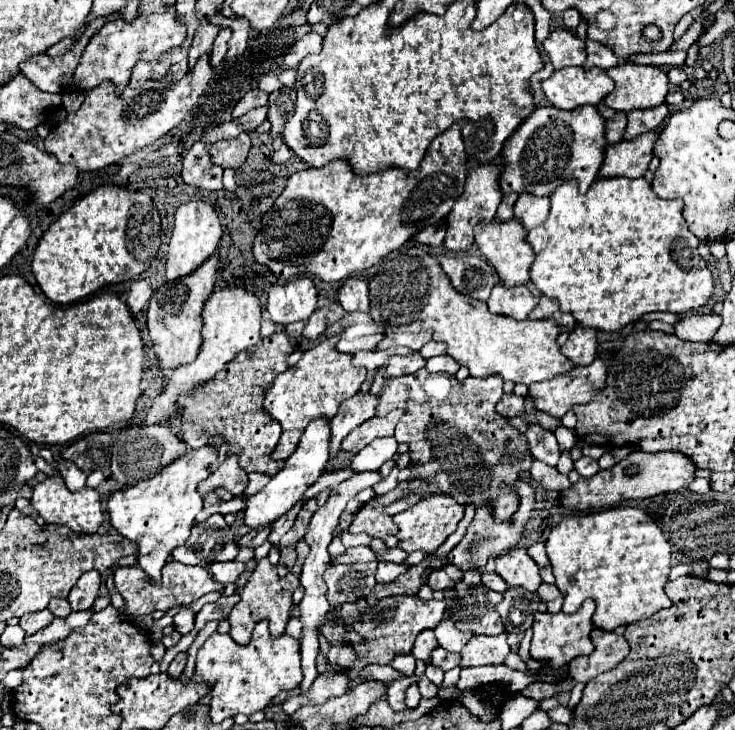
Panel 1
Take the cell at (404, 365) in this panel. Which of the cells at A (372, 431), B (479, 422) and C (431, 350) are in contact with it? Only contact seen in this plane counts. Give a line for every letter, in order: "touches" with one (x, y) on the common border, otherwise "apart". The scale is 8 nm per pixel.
A: apart
B: touches (406, 374)
C: touches (422, 356)

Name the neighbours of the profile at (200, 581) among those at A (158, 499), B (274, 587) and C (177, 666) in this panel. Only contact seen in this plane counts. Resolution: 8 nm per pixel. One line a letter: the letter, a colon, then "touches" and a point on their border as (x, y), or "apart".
A: touches (150, 577)
B: apart
C: apart

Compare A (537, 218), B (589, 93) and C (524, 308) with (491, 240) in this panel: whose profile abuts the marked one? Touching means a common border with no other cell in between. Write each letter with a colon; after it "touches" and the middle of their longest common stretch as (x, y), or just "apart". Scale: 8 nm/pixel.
A: touches (520, 222)
B: apart
C: touches (513, 286)

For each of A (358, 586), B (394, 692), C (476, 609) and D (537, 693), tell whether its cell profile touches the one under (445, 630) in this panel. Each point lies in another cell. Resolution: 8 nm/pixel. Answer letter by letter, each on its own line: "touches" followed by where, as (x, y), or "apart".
A: apart
B: apart
C: touches (459, 629)
D: apart

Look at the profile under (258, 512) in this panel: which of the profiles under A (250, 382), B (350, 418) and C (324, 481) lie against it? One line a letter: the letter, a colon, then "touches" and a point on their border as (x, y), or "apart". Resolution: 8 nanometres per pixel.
A: touches (281, 468)
B: touches (329, 441)
C: touches (313, 483)

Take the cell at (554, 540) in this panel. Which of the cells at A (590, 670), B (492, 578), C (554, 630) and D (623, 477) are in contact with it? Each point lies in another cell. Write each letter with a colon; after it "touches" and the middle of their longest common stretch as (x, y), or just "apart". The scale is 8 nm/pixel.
A: touches (603, 629)
B: apart
C: touches (581, 606)
D: touches (597, 509)

